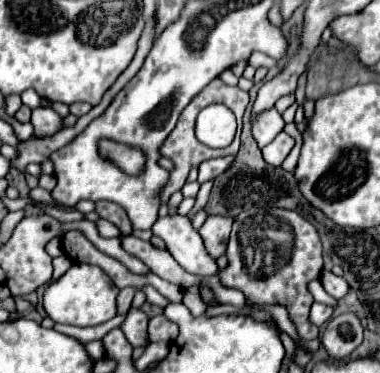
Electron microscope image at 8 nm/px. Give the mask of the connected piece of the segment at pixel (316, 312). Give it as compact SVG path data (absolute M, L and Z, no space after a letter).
M313 302L313 306L311 306L311 314L309 314L309 320L311 320L313 324L321 326L321 324L325 324L325 322L331 318L331 314L333 314L333 308L331 308L331 306L325 306L325 304L319 304L319 302Z

